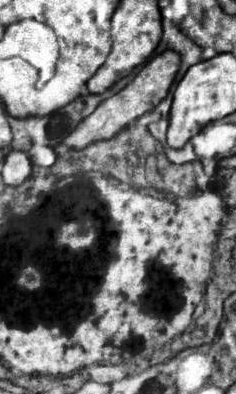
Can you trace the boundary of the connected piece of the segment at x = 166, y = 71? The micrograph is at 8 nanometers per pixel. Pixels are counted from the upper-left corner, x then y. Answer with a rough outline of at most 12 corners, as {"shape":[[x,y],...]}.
{"shape":[[180,55],[152,57],[130,85],[102,101],[62,143],[86,149],[154,109]]}

